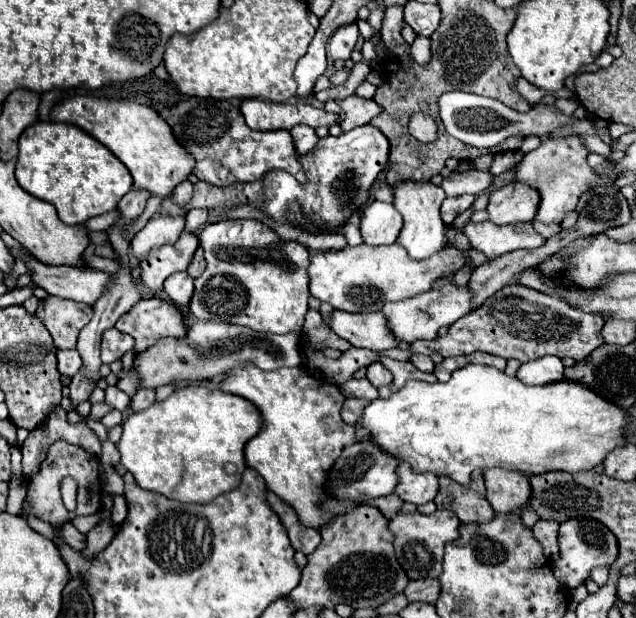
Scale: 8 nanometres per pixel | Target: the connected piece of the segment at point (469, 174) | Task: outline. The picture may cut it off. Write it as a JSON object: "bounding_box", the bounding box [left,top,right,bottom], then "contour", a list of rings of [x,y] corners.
{"bounding_box":[442,169,494,197],"contour":[[[470,169],[470,171],[454,171],[456,175],[448,175],[442,181],[442,189],[446,191],[448,197],[458,197],[464,193],[470,195],[480,195],[484,191],[488,191],[492,187],[494,175],[488,171],[478,171],[478,169]]]}

